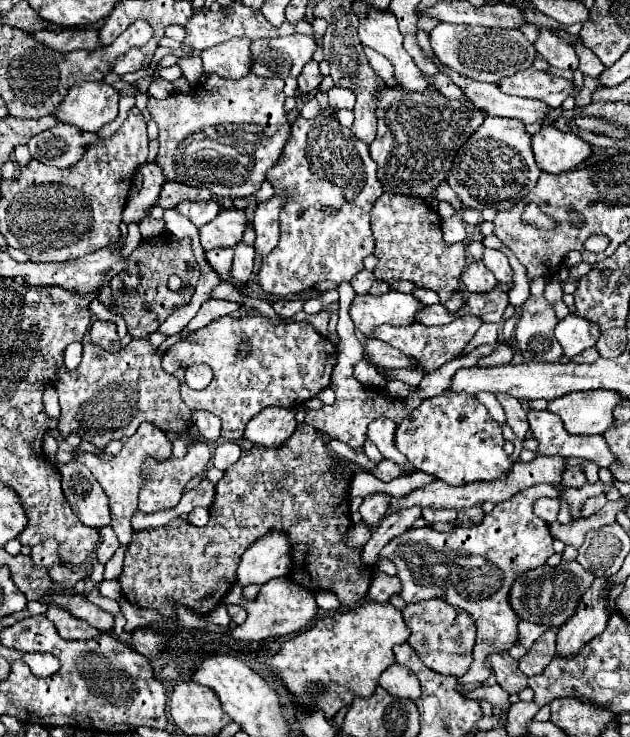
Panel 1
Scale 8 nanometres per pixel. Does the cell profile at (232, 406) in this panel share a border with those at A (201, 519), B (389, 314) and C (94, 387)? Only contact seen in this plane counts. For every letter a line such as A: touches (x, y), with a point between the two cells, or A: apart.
A: apart
B: apart
C: touches (177, 380)

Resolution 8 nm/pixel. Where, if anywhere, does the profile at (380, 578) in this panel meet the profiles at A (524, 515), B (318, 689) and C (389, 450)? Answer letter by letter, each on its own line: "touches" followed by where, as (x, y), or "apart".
A: touches (400, 583)
B: touches (377, 601)
C: apart

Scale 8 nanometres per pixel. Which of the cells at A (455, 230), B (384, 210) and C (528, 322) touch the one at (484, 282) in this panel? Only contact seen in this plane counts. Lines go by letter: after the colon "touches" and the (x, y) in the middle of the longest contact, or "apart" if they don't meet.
A: apart
B: touches (461, 273)
C: apart

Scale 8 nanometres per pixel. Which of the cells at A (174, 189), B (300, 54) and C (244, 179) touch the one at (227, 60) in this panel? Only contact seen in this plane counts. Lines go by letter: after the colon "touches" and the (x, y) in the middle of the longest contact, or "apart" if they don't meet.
A: apart
B: touches (251, 55)
C: touches (228, 78)

